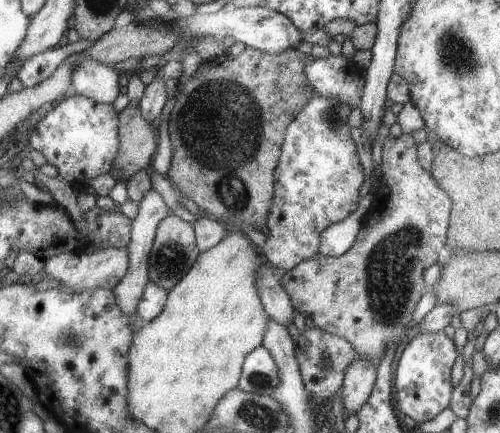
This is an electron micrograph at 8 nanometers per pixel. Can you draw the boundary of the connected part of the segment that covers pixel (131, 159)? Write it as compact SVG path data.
M127 104L118 112L118 132L120 137L120 150L118 158L115 159L115 172L117 176L129 178L135 172L148 169L157 148L157 128L147 120L139 108L139 104Z

